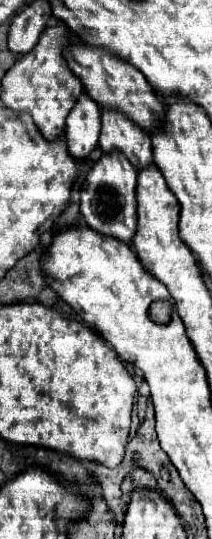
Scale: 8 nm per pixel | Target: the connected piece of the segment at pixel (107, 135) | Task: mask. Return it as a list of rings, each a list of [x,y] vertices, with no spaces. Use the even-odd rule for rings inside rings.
[[[101,108],[99,146],[103,152],[111,152],[113,148],[123,152],[137,170],[153,164],[151,136],[139,130],[129,118],[123,118],[119,110]]]

